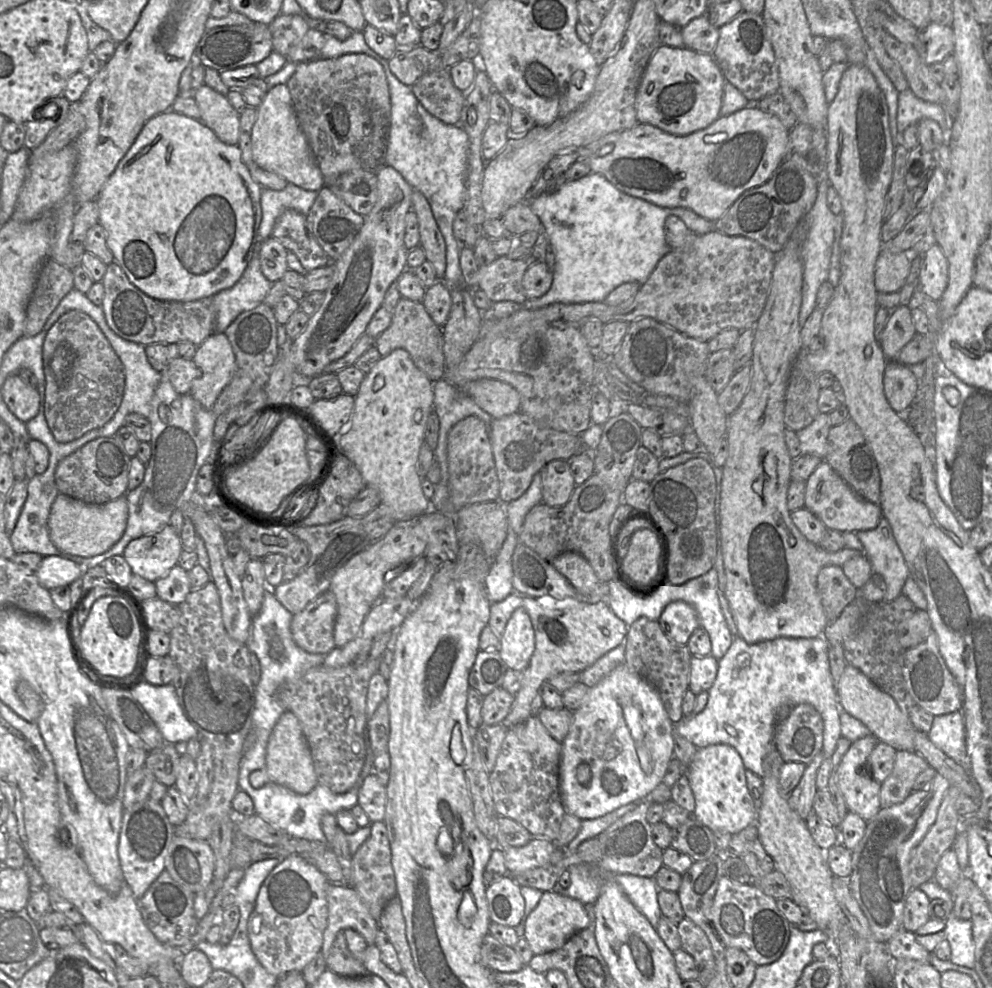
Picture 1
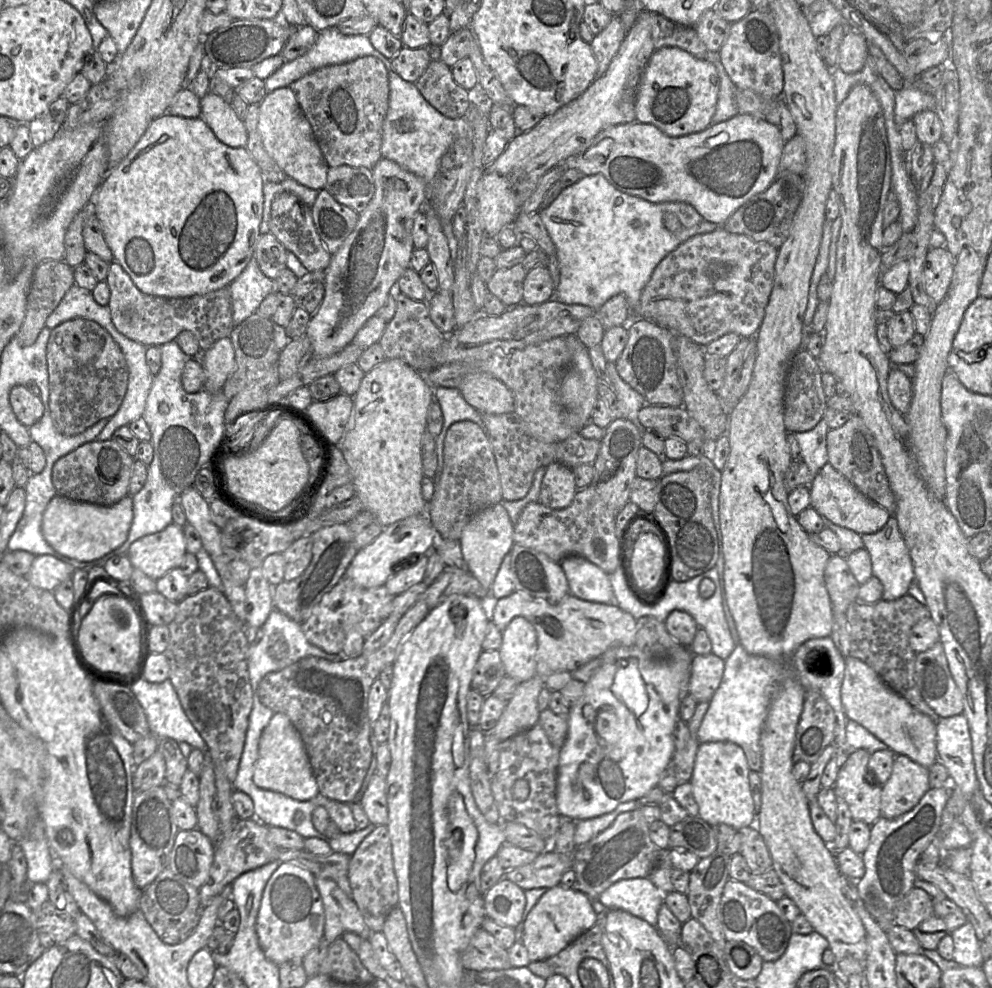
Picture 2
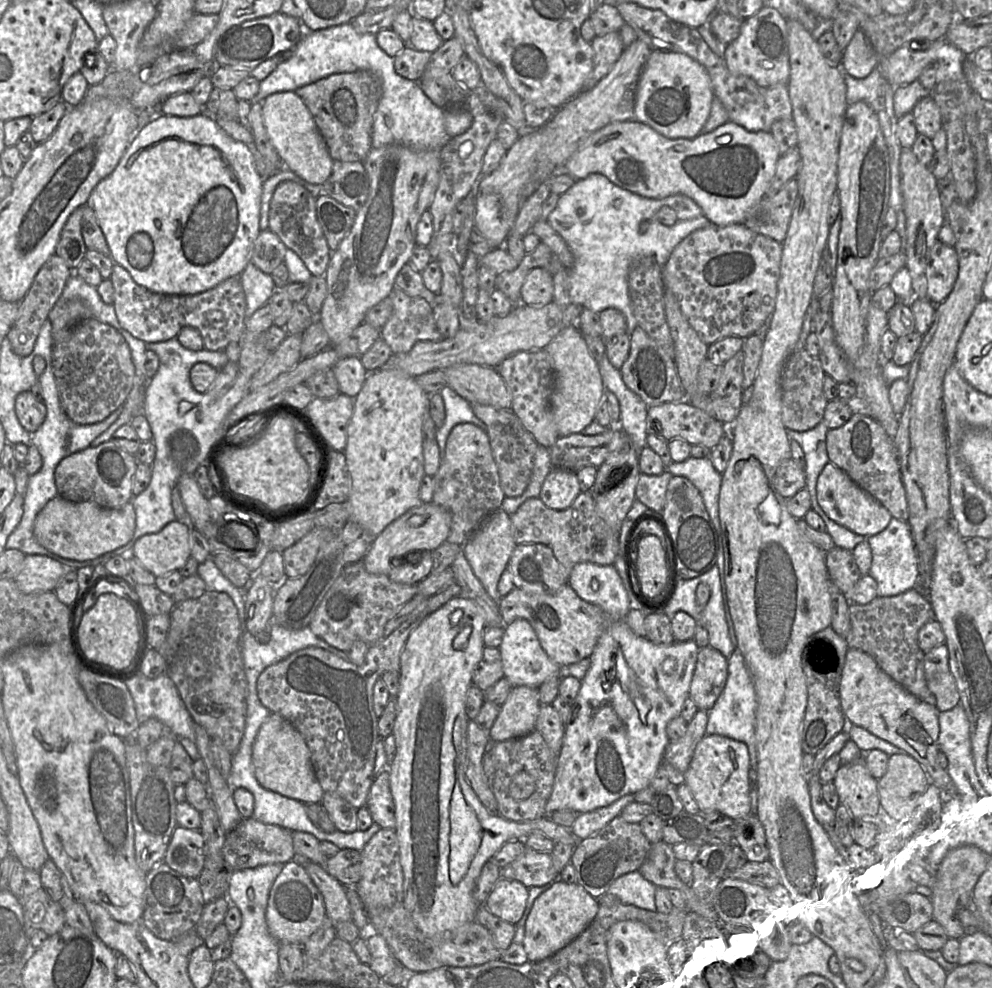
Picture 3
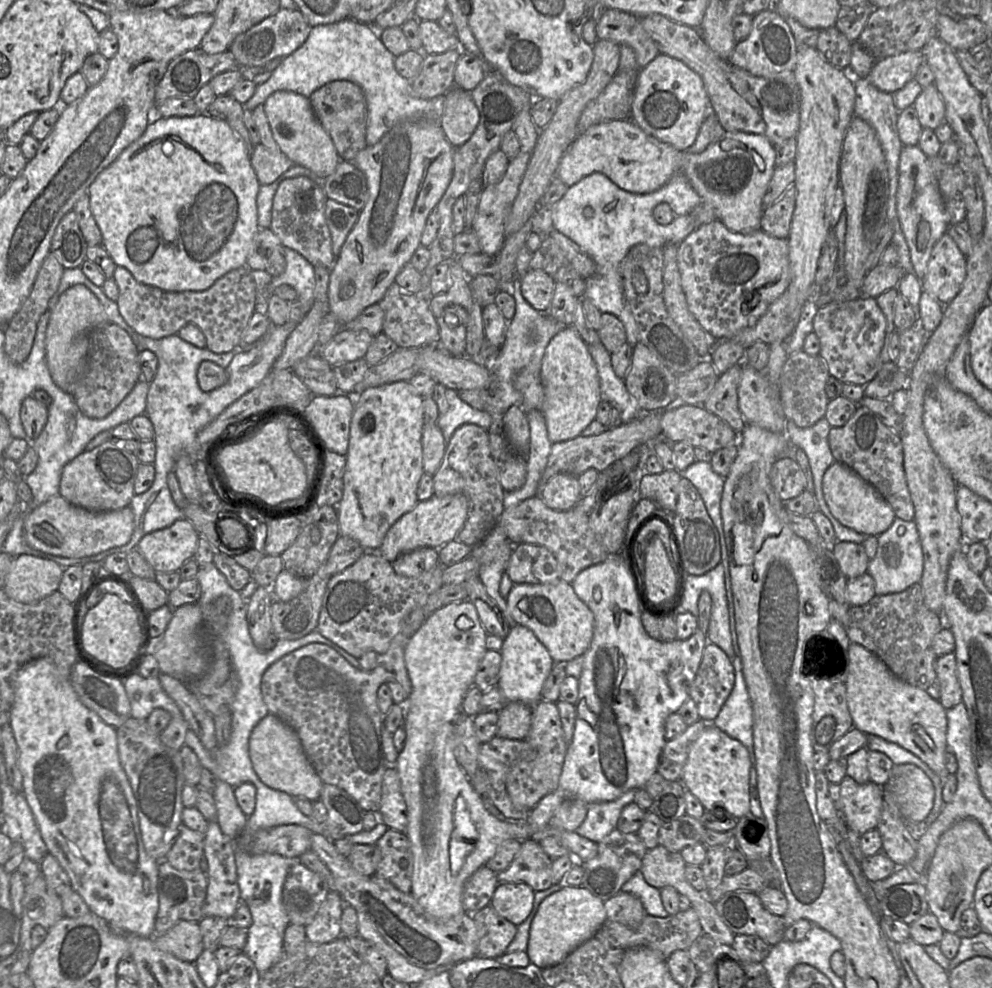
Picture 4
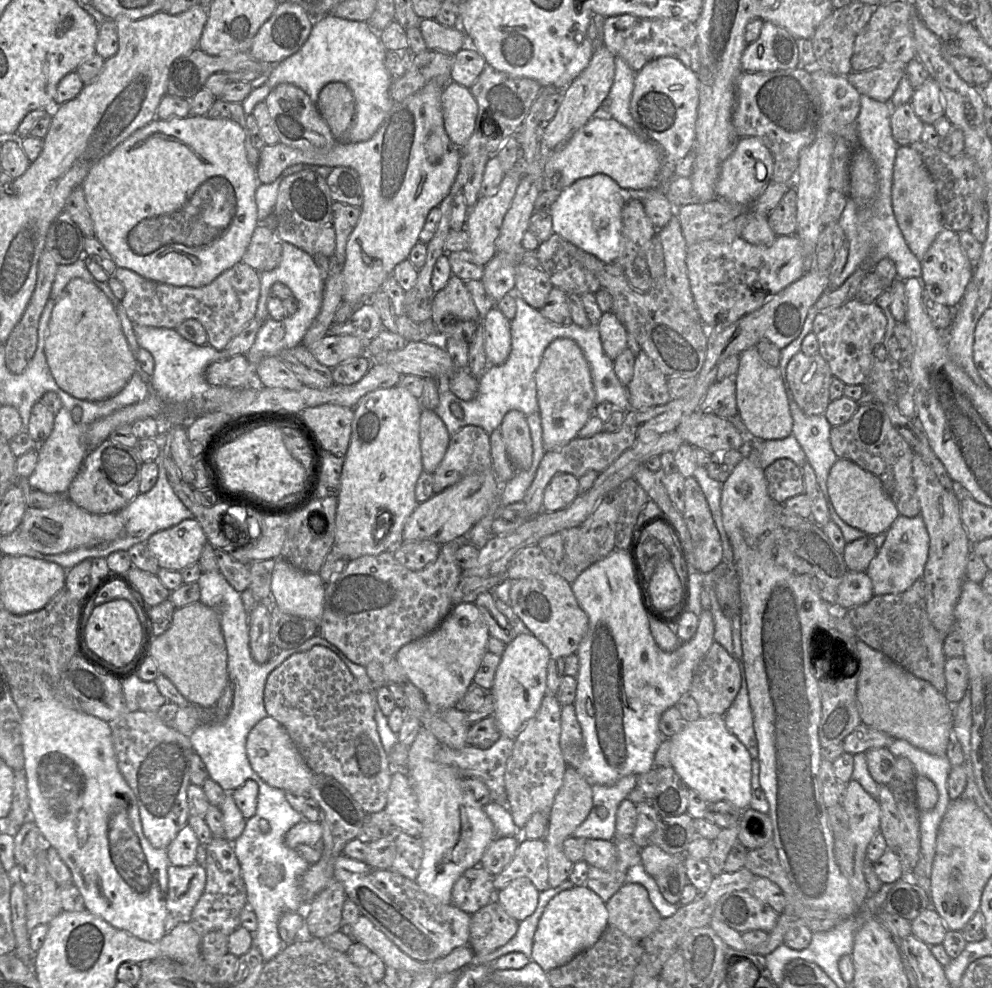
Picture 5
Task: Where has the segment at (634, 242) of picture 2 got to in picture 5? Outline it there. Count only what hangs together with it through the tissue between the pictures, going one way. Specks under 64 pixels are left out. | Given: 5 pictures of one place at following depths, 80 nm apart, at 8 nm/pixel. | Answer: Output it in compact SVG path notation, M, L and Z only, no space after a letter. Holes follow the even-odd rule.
M605 174L581 178L563 189L552 204L553 233L606 264L614 263L621 253L623 207L631 200L644 202L654 192L656 189L623 189Z

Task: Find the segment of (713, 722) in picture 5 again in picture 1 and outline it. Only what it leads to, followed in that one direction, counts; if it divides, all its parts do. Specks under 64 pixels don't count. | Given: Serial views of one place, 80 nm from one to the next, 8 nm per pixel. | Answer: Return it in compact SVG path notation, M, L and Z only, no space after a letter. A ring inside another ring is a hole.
M726 744L698 748L686 775L695 799L692 816L710 830L734 835L756 823L757 810L747 788L745 767L735 748Z

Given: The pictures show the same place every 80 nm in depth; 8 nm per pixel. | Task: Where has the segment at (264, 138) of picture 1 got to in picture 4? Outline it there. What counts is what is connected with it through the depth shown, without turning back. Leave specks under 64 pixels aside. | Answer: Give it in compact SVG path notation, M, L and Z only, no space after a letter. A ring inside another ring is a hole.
M278 90L268 96L263 105L279 150L294 165L304 166L322 179L335 171L341 159L331 137L317 119L307 97L292 91Z

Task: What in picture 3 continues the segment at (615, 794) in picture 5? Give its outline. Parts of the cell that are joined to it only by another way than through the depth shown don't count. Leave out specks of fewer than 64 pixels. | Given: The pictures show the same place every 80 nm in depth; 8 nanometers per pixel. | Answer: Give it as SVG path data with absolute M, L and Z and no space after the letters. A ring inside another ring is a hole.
M628 794L613 804L597 808L593 811L581 813L578 815L571 829L581 840L594 836L615 817L621 814L622 810L635 801L635 794Z

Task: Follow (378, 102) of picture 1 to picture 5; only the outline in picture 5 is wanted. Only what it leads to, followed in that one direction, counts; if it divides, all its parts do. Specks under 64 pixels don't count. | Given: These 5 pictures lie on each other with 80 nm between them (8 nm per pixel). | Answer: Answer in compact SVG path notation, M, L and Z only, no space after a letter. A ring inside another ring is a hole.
M342 82L326 84L319 93L316 106L337 142L350 142L344 141L355 118L355 99L350 88Z

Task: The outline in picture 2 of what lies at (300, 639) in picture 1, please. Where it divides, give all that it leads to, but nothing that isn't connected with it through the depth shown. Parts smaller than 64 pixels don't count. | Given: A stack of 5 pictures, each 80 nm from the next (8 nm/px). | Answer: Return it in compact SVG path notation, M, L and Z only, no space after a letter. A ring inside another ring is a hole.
M343 576L337 585L313 608L310 617L302 622L301 629L307 640L330 654L342 654L344 641L350 630L356 630L364 638L374 633L392 613L394 596L385 585L374 588L362 588L354 581Z

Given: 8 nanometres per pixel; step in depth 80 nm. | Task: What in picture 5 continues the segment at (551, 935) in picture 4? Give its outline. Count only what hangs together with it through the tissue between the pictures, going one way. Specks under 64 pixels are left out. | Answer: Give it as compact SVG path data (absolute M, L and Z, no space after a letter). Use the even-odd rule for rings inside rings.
M586 886L564 890L554 896L547 904L534 934L531 960L545 972L568 963L577 954L592 947L608 926L608 912L602 899Z

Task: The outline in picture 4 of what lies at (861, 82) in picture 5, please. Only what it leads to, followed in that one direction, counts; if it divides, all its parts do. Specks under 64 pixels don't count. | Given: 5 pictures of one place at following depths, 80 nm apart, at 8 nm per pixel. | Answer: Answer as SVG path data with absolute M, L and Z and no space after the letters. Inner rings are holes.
M921 50L889 56L875 61L865 79L868 79L879 90L894 94L914 79L920 65L924 62Z

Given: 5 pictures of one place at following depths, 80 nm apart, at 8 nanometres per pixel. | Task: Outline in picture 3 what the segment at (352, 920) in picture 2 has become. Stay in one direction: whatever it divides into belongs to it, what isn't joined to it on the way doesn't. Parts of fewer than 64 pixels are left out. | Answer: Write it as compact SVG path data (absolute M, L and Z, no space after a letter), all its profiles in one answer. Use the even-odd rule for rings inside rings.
M303 861L307 873L324 898L327 917L335 927L339 923L352 921L352 911L345 886L332 877L322 865Z

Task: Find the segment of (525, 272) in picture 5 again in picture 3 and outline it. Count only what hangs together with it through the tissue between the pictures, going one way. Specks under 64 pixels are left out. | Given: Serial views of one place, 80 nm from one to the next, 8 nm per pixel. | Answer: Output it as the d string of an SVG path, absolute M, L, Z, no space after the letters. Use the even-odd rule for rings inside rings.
M544 268L532 269L521 287L522 303L540 308L553 301L553 275Z

